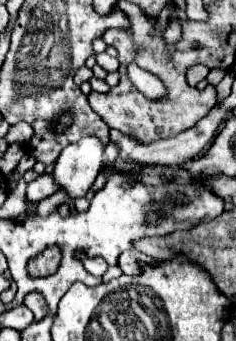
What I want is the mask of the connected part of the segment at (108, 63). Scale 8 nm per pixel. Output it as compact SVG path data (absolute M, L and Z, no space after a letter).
M107 52L97 54L97 64L99 64L101 68L105 68L107 72L115 72L115 70L119 68L119 60L117 60L117 58L113 58L113 56L109 56Z

